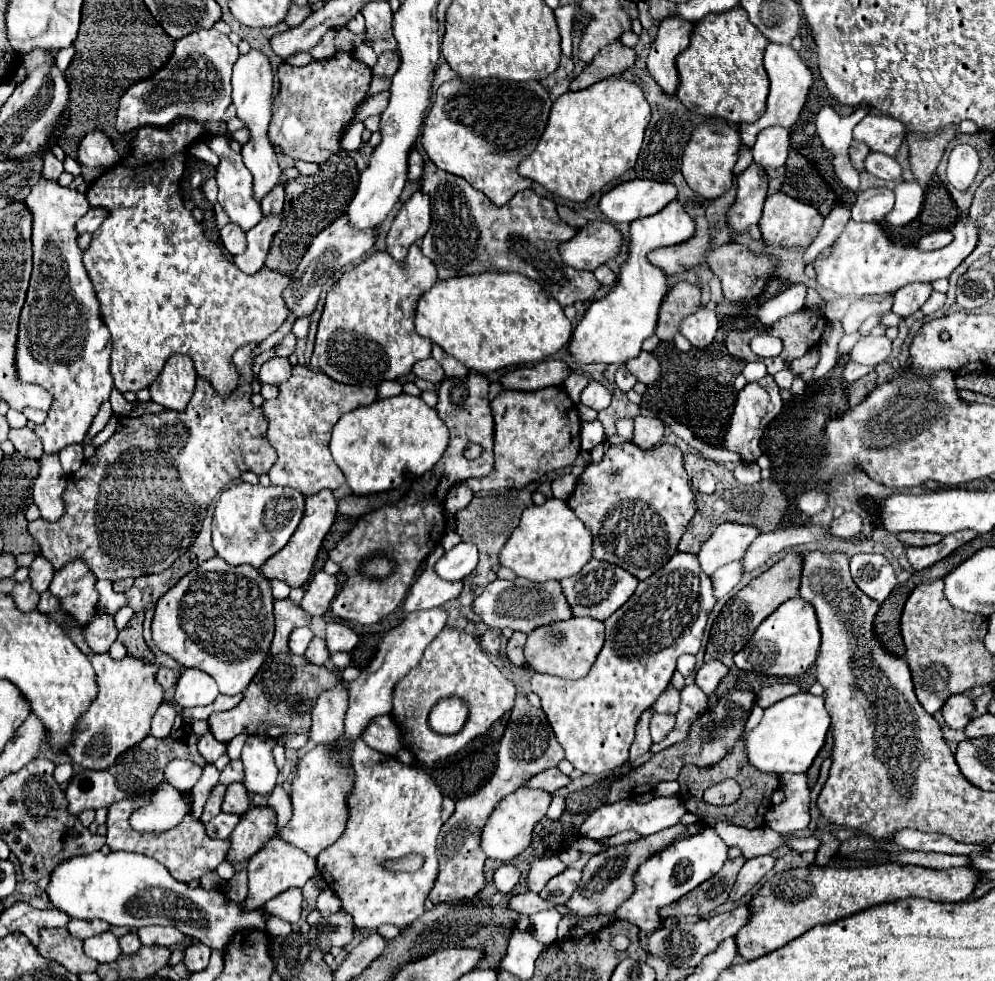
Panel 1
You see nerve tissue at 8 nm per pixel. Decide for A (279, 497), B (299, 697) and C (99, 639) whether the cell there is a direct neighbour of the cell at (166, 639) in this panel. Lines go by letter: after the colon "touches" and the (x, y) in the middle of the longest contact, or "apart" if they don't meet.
A: touches (237, 565)
B: touches (255, 674)
C: apart

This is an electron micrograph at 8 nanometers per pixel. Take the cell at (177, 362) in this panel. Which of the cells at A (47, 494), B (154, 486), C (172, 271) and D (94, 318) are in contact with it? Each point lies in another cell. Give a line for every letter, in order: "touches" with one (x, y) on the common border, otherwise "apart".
A: apart
B: touches (188, 401)
C: touches (168, 358)
D: apart

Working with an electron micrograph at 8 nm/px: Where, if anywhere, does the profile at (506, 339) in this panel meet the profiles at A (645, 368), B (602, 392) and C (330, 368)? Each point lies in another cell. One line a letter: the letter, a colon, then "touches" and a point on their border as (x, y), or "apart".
A: apart
B: apart
C: touches (415, 314)

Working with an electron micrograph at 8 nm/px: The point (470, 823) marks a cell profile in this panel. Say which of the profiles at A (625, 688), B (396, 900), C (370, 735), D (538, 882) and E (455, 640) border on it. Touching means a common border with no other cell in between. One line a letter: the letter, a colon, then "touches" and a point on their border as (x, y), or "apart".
A: touches (554, 732)
B: touches (437, 859)
C: apart
D: apart
E: touches (513, 701)

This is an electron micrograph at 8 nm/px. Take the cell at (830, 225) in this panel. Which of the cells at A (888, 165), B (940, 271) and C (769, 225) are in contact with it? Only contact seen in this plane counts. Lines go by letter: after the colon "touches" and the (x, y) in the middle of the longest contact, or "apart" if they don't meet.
A: apart
B: touches (842, 231)
C: touches (817, 234)

